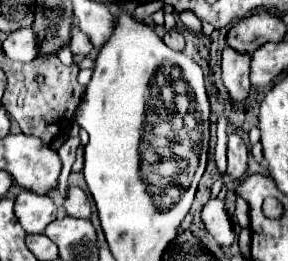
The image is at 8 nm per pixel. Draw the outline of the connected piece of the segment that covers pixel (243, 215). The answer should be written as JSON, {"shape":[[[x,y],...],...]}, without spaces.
{"shape":[[[237,198],[235,214],[237,214],[237,222],[239,222],[243,228],[249,228],[249,204],[247,204],[243,198]]]}

